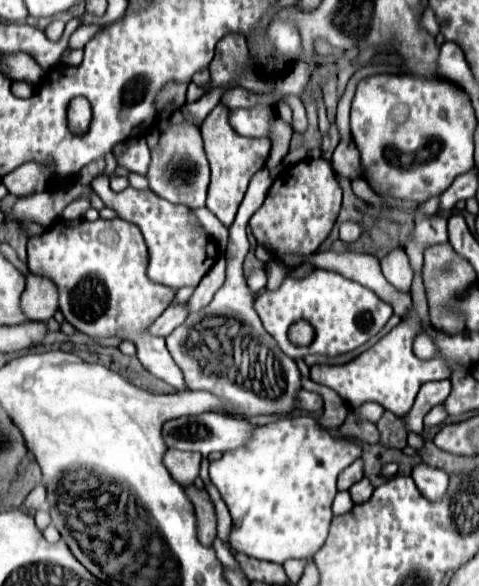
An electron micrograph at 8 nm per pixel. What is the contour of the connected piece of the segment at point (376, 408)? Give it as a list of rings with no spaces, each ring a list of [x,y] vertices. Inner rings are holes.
[[[368,402],[368,404],[360,406],[360,408],[356,408],[354,412],[356,412],[360,418],[366,418],[366,420],[370,420],[370,422],[378,422],[378,420],[380,420],[380,416],[384,414],[384,408],[382,408],[380,404]]]

